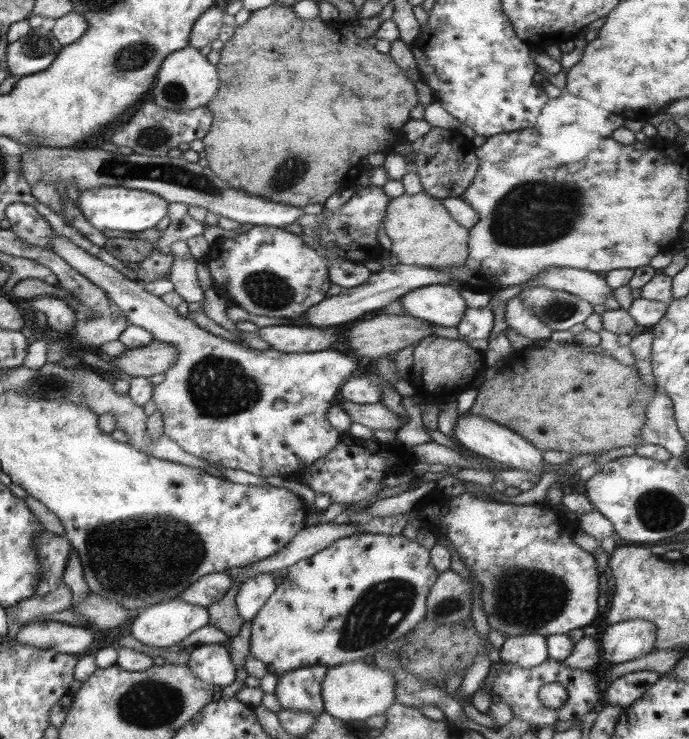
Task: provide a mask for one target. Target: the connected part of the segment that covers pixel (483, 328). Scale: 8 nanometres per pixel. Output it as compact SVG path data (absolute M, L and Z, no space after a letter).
M490 306L484 308L467 307L463 318L457 322L459 340L483 340L489 338L493 330L494 318Z

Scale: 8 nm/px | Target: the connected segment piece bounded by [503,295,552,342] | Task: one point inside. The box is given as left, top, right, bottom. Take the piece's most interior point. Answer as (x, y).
(517, 317)

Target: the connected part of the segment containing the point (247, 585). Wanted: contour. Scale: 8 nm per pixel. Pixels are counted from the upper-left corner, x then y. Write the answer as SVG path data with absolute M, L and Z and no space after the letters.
M259 573L245 579L234 598L238 615L244 621L250 621L275 589L271 573Z

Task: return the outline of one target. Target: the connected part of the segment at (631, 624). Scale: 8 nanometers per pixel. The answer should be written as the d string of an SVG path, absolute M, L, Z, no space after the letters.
M637 619L610 624L601 635L600 663L611 665L649 654L654 649L656 628Z

